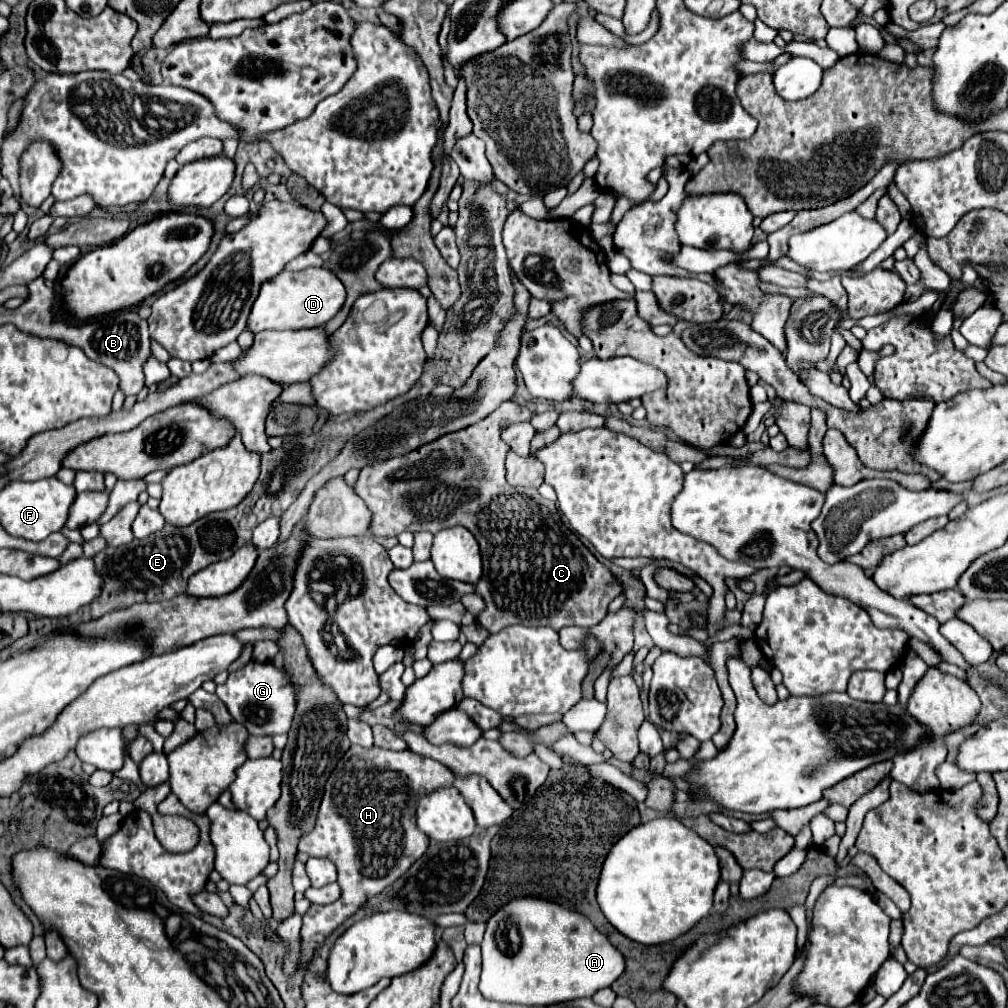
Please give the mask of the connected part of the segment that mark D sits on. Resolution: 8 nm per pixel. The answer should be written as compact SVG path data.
M306 268L302 272L282 270L278 276L266 280L252 306L248 318L248 330L258 334L262 330L298 330L324 326L338 314L346 300L342 282L328 268Z

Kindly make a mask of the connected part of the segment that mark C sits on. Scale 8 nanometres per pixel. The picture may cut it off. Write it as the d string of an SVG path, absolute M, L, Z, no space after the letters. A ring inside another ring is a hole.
M504 402L494 414L486 416L484 420L476 422L474 426L468 426L464 430L458 430L454 434L444 434L442 438L434 440L434 442L428 442L426 446L420 446L418 450L414 452L408 452L404 456L398 456L398 458L390 458L386 462L378 462L374 466L366 466L362 472L360 472L360 478L356 482L356 494L366 502L366 506L372 510L372 526L370 526L370 534L372 536L398 536L400 532L408 530L408 532L420 532L420 530L426 530L426 532L440 532L444 528L452 528L452 526L464 526L468 528L474 538L478 540L480 544L480 552L482 552L482 562L484 562L484 574L480 578L480 582L476 584L476 592L484 598L486 602L486 608L484 612L478 616L478 622L490 632L490 634L496 634L500 632L502 628L506 626L512 626L512 624L522 624L522 626L550 626L554 630L560 630L564 626L596 626L604 620L604 616L608 614L608 604L620 594L620 580L604 566L600 564L594 554L580 542L580 538L564 524L558 508L554 502L542 498L538 494L538 490L534 488L524 488L524 486L510 486L506 482L506 468L504 468L504 460L506 460L506 454L510 450L510 446L500 438L502 434L502 422L508 422L508 424L516 424L516 422L530 422L534 416L532 410L528 410L526 406L520 406L516 402Z

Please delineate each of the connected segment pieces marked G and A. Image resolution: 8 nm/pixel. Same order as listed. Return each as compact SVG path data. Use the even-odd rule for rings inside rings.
M248 662L242 670L232 672L228 680L216 688L216 696L226 704L232 718L246 726L252 736L274 736L290 730L294 714L294 688L286 678L286 670L278 670L270 662Z
M516 898L508 906L504 906L498 914L494 914L494 918L490 918L486 924L482 940L480 992L494 1002L522 1004L522 1006L550 1006L558 1002L590 998L596 990L610 986L622 974L622 970L624 970L622 954L590 924L588 918L540 898ZM508 920L516 924L520 936L518 944L510 944L504 934L506 928L502 926L502 922Z

